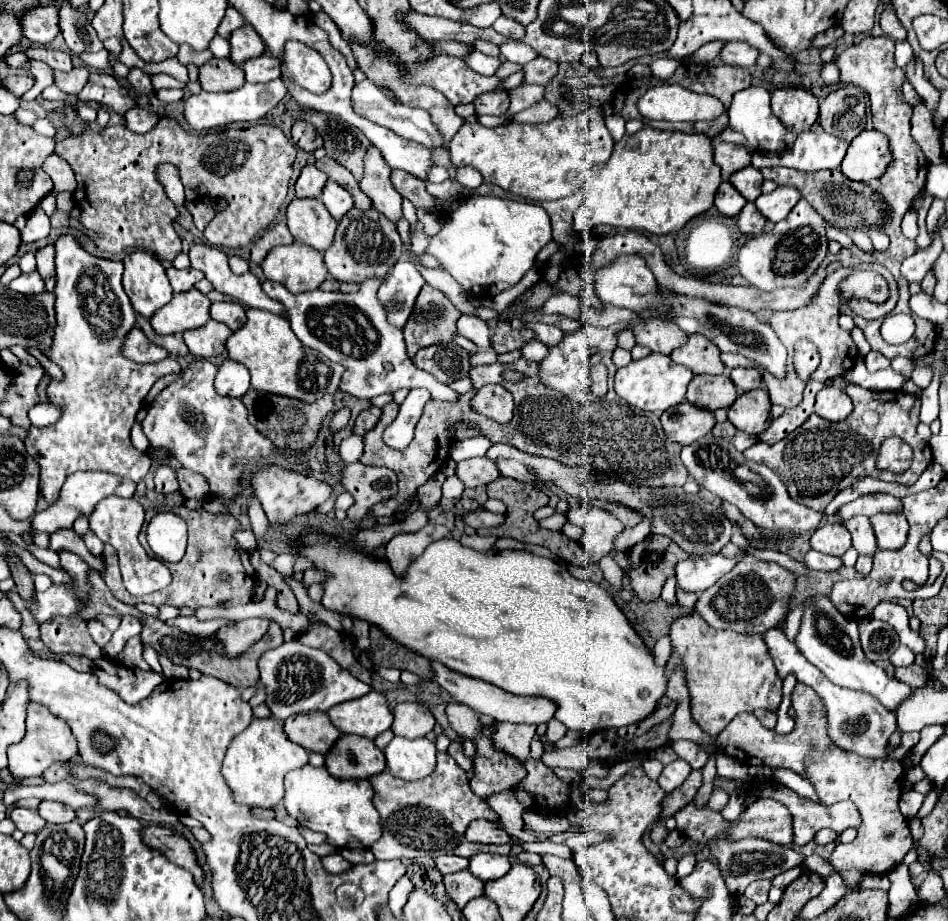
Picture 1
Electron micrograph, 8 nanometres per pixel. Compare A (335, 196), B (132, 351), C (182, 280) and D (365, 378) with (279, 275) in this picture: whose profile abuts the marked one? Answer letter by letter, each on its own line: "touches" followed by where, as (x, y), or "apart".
A: apart
B: apart
C: apart
D: touches (288, 288)

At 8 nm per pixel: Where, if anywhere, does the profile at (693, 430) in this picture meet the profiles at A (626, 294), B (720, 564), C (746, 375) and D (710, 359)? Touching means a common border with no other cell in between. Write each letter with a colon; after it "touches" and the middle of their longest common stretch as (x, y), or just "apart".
A: apart
B: apart
C: apart
D: apart

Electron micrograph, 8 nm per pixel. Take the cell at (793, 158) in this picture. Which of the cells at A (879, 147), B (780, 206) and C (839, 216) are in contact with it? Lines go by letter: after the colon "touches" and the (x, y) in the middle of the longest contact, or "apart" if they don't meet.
A: touches (844, 156)
B: apart
C: touches (799, 170)

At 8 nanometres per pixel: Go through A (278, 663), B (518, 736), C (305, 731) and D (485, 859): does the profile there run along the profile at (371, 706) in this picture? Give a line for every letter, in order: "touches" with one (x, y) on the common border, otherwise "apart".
A: touches (350, 700)
B: apart
C: touches (333, 723)
D: apart

